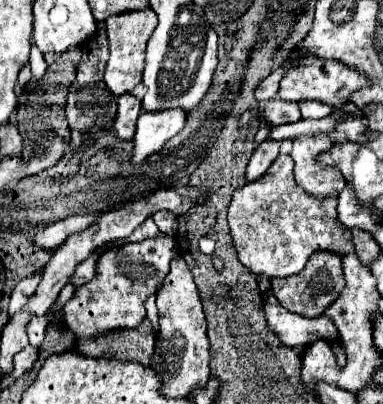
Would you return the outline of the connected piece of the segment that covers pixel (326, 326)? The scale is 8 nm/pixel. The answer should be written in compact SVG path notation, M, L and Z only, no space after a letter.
M260 277L258 279L260 291L264 293L264 311L268 319L268 327L284 341L284 345L298 345L298 343L314 343L318 339L328 341L336 349L336 361L342 369L346 365L344 349L340 345L340 335L336 325L326 317L300 317L296 313L288 313L272 295L270 295L270 281Z

